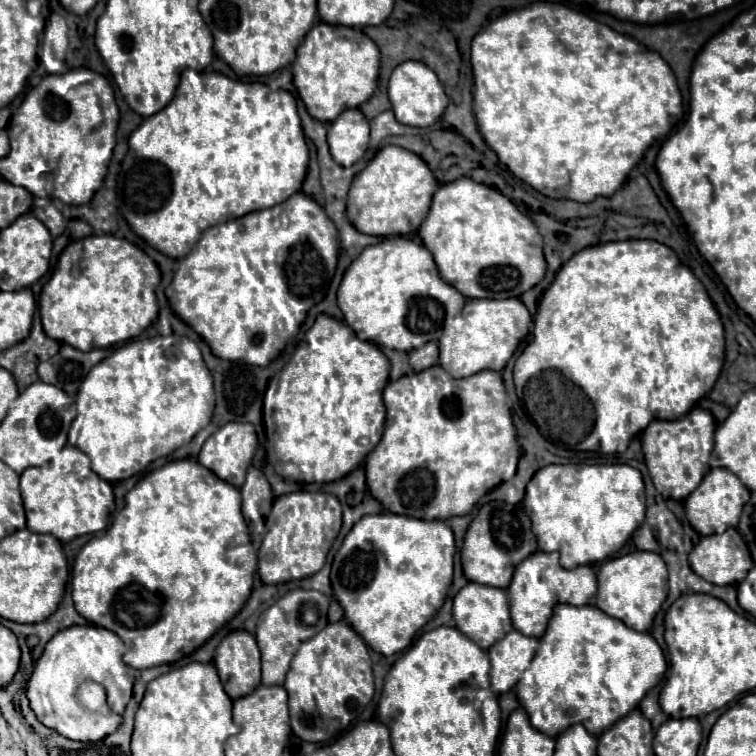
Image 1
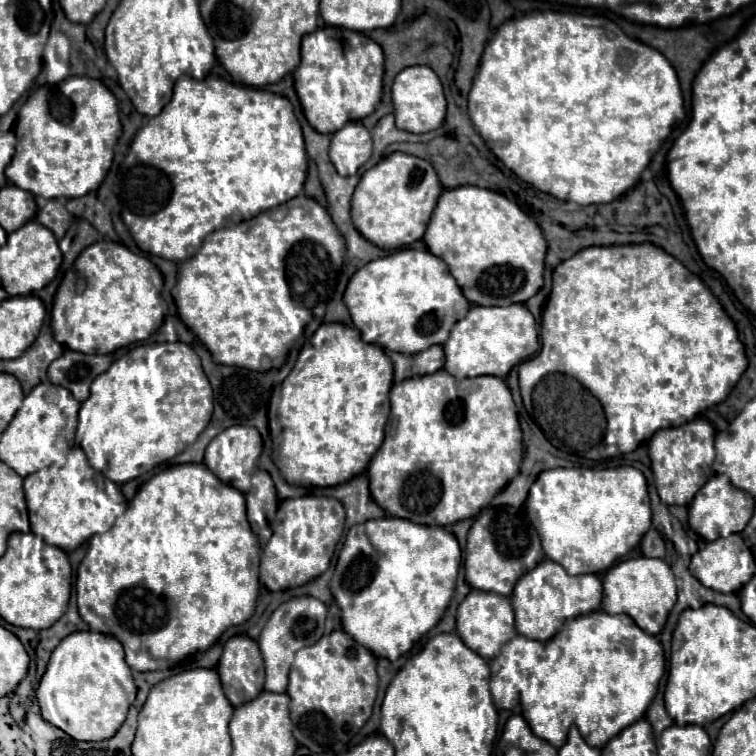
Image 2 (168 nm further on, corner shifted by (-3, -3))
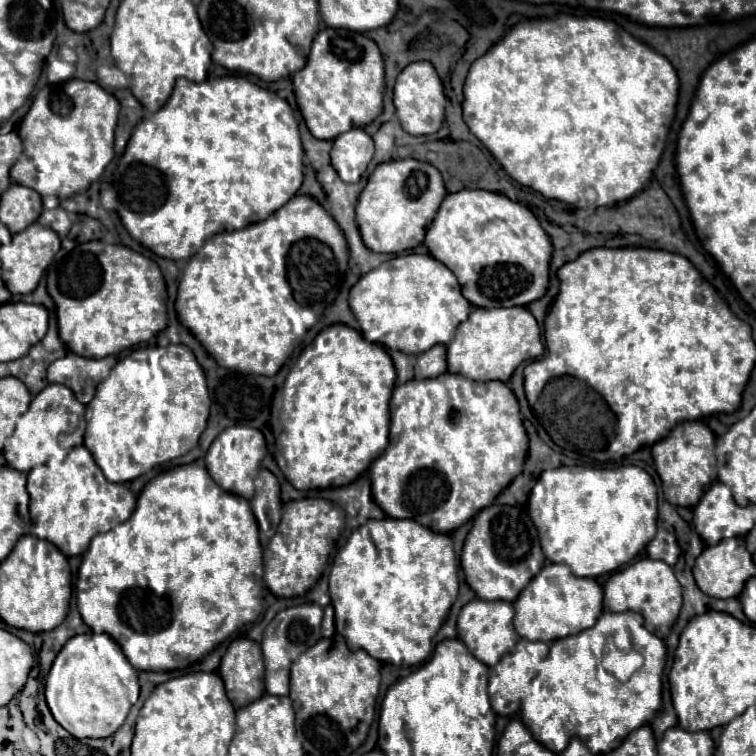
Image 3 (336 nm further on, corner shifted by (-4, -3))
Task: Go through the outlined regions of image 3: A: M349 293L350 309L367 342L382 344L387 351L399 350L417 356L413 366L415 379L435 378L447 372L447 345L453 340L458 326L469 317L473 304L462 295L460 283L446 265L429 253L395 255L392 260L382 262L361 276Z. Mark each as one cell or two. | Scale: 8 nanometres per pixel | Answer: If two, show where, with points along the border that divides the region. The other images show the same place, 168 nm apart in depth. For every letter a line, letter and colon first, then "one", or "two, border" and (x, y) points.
A: two, border (446, 345), (438, 343), (416, 355)

